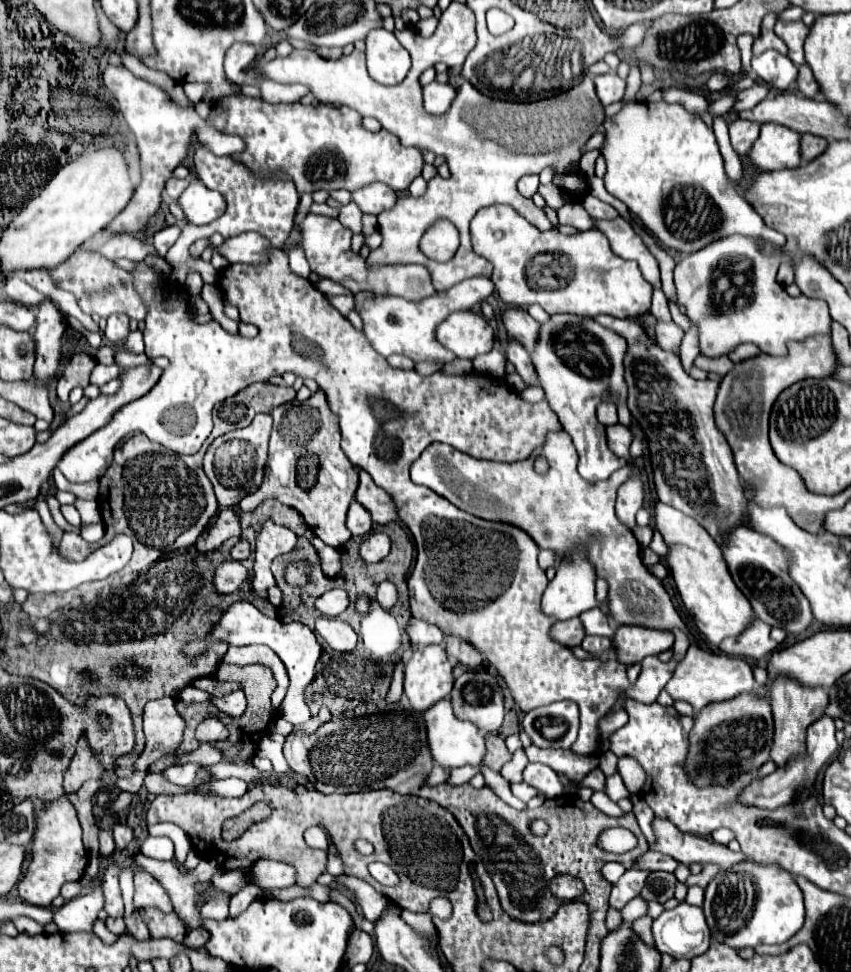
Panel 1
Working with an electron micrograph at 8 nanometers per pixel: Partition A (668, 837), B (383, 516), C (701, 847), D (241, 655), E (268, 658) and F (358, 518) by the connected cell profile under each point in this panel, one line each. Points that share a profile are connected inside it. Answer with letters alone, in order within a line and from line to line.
A C
B
D E
F

